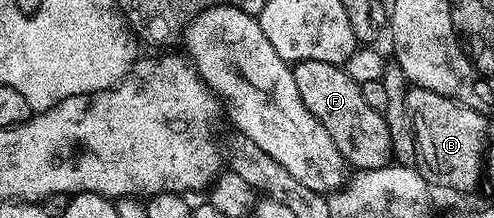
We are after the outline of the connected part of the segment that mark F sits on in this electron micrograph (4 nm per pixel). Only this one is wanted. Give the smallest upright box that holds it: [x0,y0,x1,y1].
[291,61,389,170]

